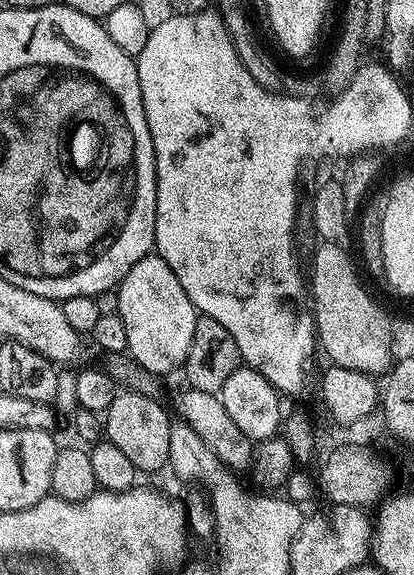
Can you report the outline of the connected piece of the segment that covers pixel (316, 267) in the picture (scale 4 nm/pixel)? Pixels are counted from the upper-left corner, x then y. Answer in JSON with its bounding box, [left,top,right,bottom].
[311,242,395,376]

